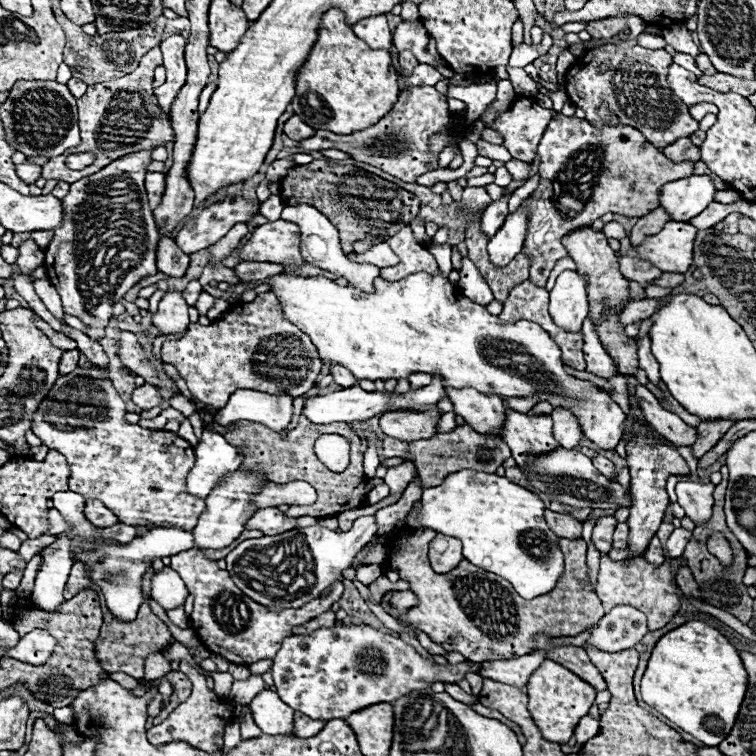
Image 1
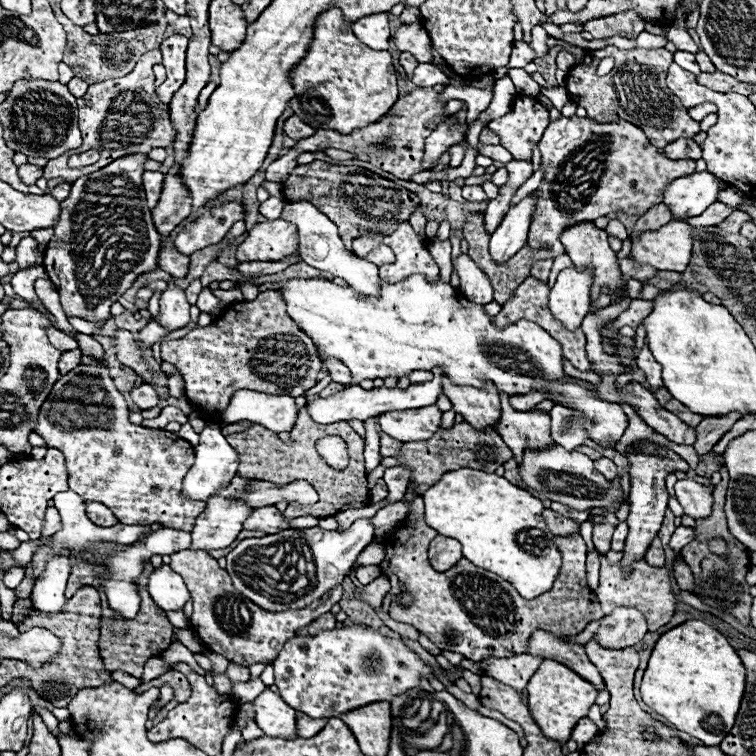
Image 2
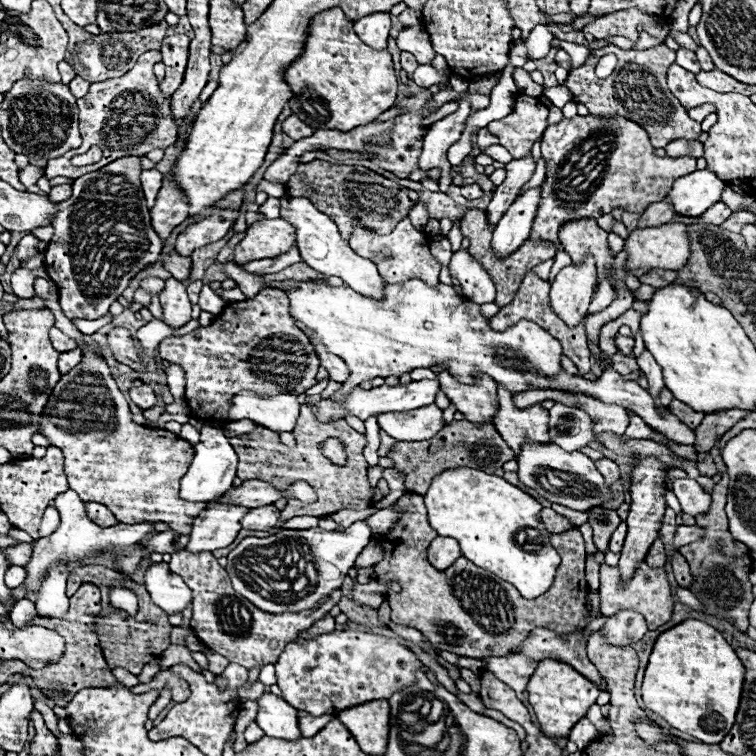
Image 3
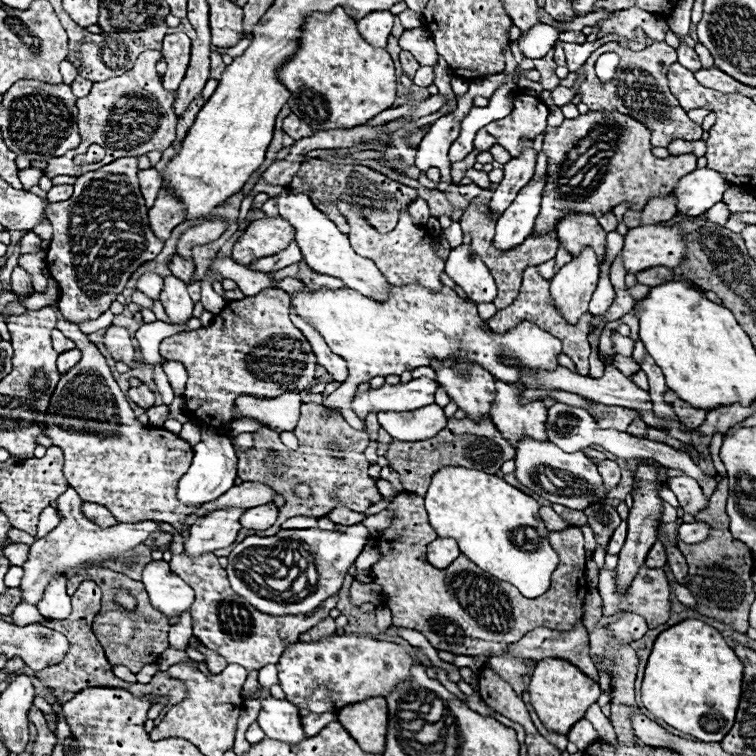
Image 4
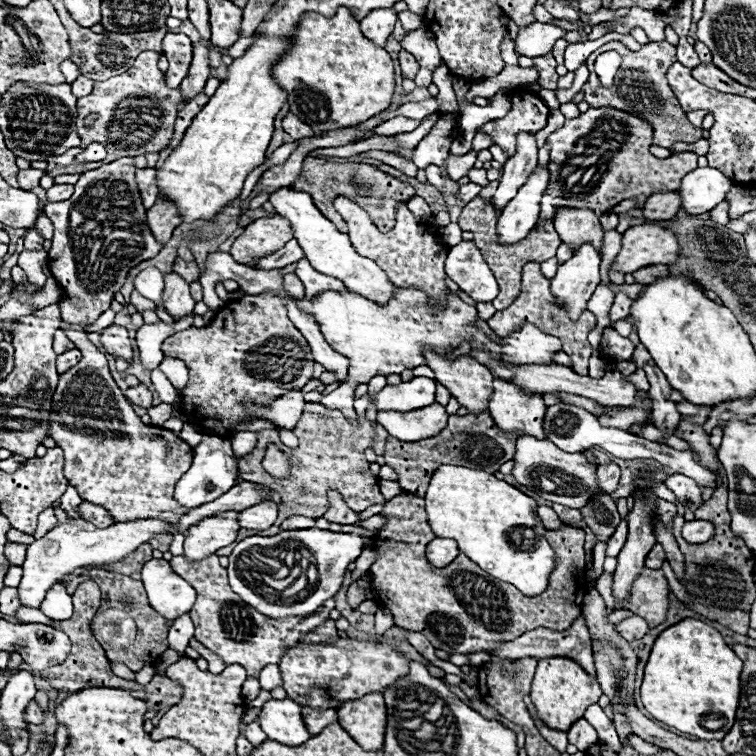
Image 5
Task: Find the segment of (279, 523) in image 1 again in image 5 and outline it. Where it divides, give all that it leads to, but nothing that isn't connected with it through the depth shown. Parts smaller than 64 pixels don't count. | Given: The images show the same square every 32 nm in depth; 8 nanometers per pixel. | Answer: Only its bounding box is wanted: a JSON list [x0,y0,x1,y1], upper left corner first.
[238,500,278,530]

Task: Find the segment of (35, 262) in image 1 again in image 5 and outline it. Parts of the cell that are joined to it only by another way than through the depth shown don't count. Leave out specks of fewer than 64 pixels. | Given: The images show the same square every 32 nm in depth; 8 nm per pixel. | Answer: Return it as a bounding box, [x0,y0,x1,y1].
[24,230,44,250]

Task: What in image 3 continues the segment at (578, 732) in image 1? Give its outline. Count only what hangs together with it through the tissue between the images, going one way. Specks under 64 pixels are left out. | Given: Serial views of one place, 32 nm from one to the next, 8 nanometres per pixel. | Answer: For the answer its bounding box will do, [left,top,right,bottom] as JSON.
[568,718,598,750]

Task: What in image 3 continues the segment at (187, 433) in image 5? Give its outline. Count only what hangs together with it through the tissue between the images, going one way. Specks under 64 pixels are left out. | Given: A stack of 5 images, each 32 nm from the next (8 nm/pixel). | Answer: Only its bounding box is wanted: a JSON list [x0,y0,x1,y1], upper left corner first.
[180,424,200,444]

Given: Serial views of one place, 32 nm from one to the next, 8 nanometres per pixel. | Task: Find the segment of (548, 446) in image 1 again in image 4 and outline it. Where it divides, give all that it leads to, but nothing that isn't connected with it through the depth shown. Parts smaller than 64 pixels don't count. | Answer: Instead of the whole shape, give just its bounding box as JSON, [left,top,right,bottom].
[490,380,546,446]

